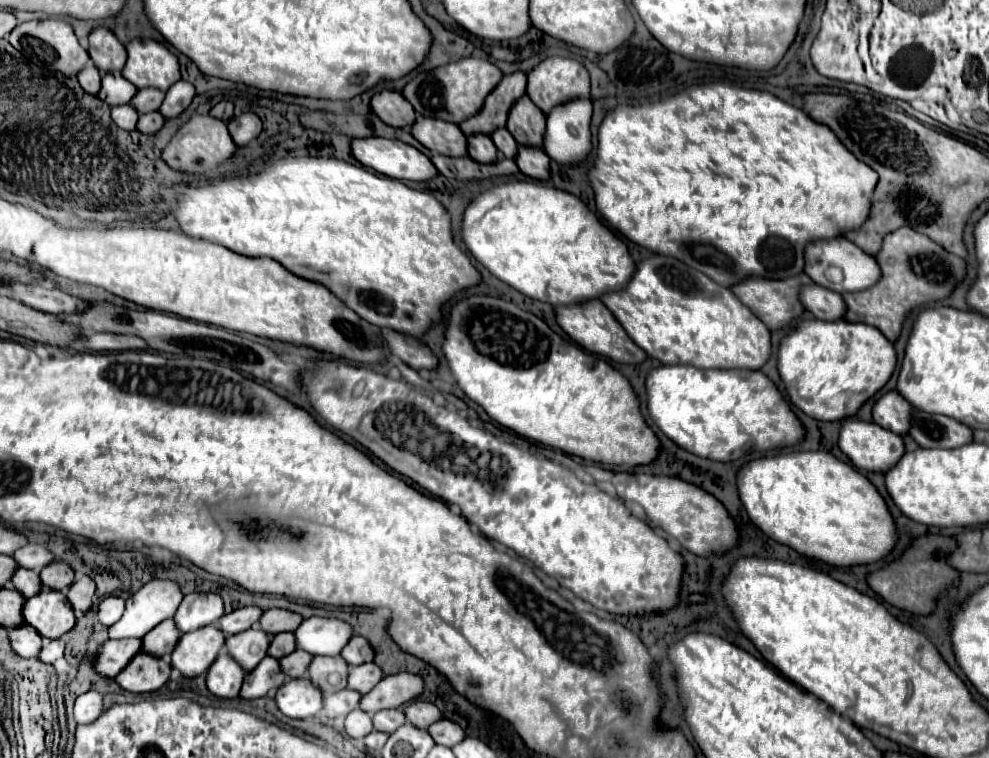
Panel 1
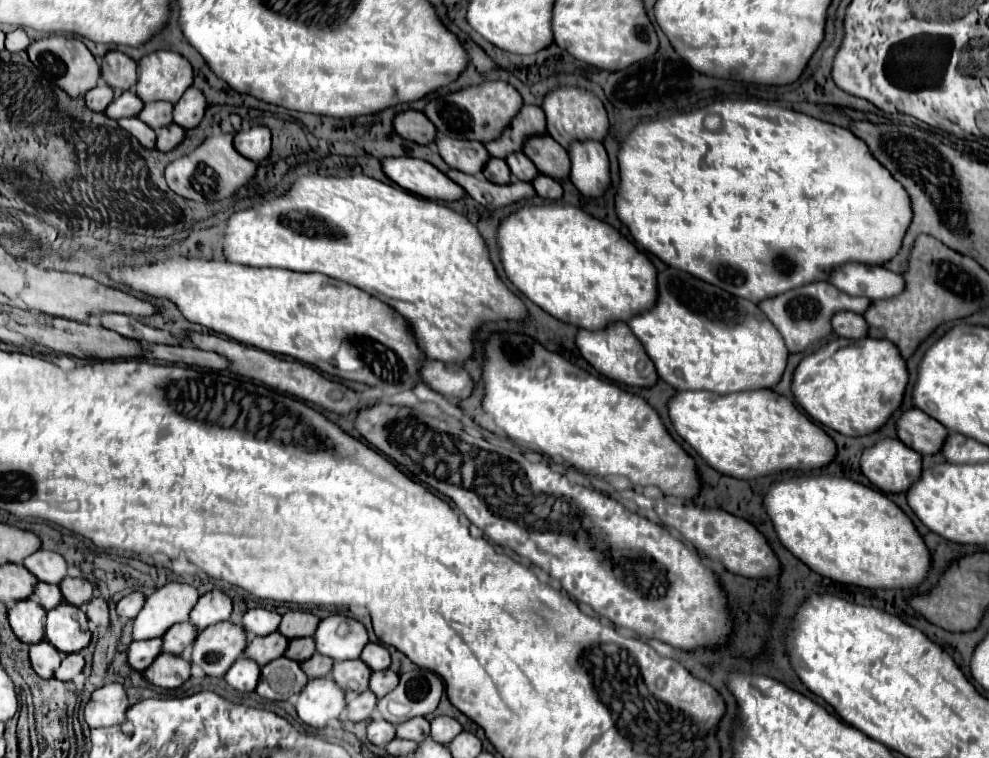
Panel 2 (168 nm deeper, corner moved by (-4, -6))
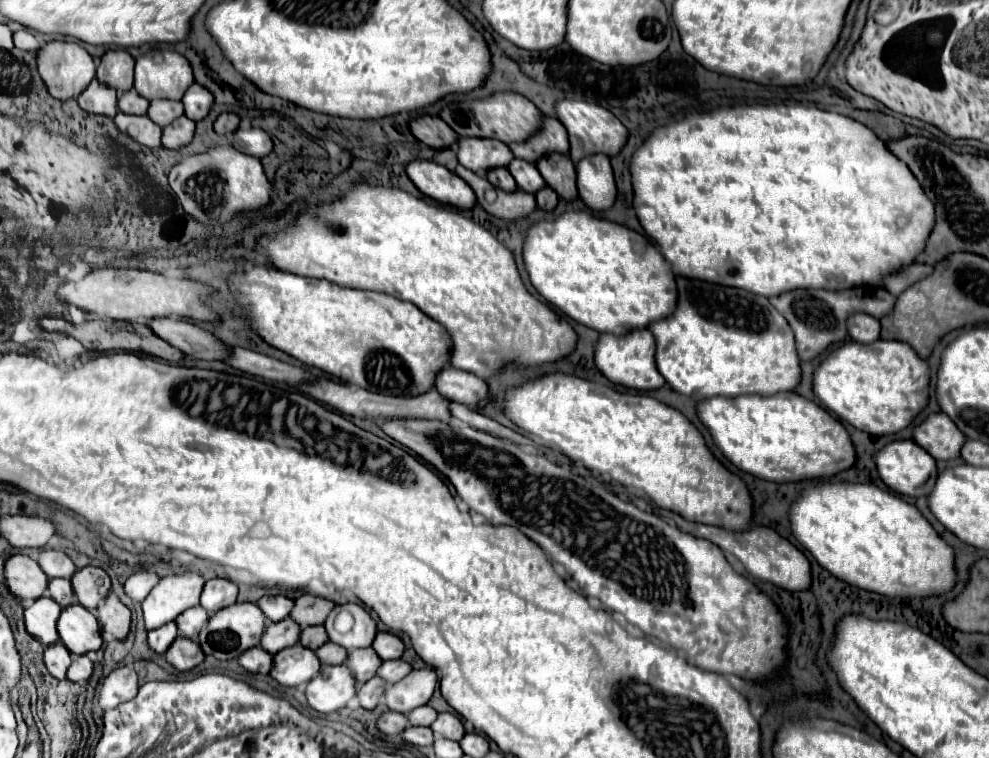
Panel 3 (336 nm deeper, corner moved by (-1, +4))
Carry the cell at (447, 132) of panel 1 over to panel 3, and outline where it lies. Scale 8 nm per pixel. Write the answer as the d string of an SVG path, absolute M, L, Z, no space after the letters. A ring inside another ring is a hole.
M459 138L459 164L473 172L489 172L491 168L507 168L515 158L511 148L499 140L489 138Z

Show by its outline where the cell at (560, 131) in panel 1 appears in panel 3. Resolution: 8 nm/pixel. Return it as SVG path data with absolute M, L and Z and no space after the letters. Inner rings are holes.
M587 156L577 164L577 188L587 208L603 214L615 204L617 186L607 156Z

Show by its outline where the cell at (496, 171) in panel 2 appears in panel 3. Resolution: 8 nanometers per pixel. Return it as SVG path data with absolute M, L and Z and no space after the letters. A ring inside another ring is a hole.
M493 168L493 170L489 170L487 180L491 180L491 184L495 184L495 188L503 188L507 192L515 192L515 188L517 188L517 184L515 184L515 180L509 174L507 168Z

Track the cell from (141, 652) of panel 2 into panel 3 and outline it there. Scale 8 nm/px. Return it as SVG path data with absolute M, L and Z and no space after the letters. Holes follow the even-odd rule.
M169 622L157 630L149 632L149 646L157 652L157 654L165 654L167 648L173 644L173 640L177 638L177 624Z

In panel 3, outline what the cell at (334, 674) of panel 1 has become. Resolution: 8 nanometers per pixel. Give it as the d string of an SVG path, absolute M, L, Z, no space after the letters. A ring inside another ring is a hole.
M373 648L353 650L353 652L349 652L349 658L347 658L347 666L351 668L351 672L355 674L359 684L365 684L367 680L371 680L377 674L381 662L383 660L373 652Z

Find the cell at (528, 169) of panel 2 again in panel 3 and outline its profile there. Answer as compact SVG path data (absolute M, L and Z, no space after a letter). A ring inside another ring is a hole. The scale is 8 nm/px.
M515 158L515 160L509 164L509 172L511 172L511 176L515 178L517 186L523 188L523 192L535 194L535 192L539 192L539 188L545 188L545 180L543 180L543 176L539 174L539 170L537 170L533 164L525 162L525 160Z

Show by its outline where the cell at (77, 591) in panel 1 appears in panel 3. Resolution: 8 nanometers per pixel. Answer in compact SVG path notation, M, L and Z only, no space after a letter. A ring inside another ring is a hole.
M109 594L97 608L97 618L101 628L113 634L117 640L125 640L131 630L131 610L119 602L115 594Z

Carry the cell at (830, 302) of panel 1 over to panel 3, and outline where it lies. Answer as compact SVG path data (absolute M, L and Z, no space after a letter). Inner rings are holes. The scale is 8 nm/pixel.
M855 314L851 316L851 320L847 320L847 330L853 340L859 340L859 344L867 344L867 342L871 344L879 340L881 326L879 320L875 320L869 314Z

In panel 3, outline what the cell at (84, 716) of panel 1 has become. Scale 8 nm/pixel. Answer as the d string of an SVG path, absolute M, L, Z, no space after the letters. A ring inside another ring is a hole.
M119 666L99 686L99 706L103 710L117 708L121 702L131 700L137 690L137 672L133 670L133 666Z

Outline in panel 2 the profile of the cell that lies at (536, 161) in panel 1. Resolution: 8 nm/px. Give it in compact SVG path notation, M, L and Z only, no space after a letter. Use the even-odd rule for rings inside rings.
M538 174L532 180L532 184L534 184L534 190L538 192L538 196L542 196L542 198L550 198L550 200L562 198L562 186L560 186L560 182L554 180L554 178L550 178L550 176L546 176L546 174Z

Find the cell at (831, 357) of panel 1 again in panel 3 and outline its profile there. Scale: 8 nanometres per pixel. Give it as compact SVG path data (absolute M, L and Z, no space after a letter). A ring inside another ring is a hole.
M849 340L821 362L813 376L813 390L831 412L857 430L889 436L907 428L929 404L929 382L929 364L909 344L897 340L859 344Z

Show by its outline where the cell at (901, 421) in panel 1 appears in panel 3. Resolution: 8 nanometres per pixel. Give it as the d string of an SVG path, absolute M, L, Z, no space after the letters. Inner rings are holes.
M933 414L913 430L913 438L935 460L953 460L959 458L959 448L967 436L947 414Z

